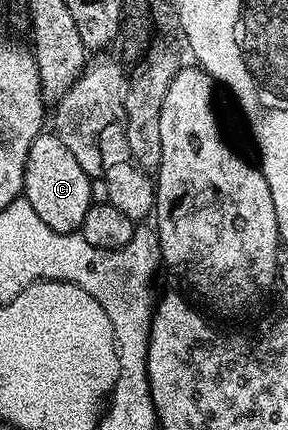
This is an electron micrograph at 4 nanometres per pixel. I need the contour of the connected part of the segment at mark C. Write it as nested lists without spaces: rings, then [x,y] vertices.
[[[43,131],[31,143],[31,151],[25,164],[24,200],[35,207],[35,215],[51,227],[51,231],[60,233],[76,233],[83,223],[83,215],[87,215],[89,206],[93,204],[91,197],[91,178],[79,167],[75,155],[67,151],[67,143],[57,137],[56,132]]]

